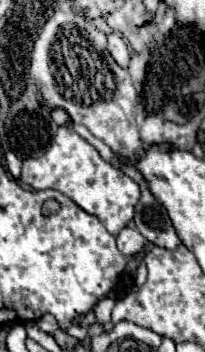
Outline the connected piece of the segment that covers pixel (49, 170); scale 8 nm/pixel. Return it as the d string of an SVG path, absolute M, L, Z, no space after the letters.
M59 128L51 148L41 158L23 160L21 182L29 184L35 190L51 188L65 194L77 206L83 206L85 212L95 214L103 222L103 226L115 236L133 218L133 208L139 202L139 186L121 170L107 164L99 156L97 148L83 140L71 128Z

